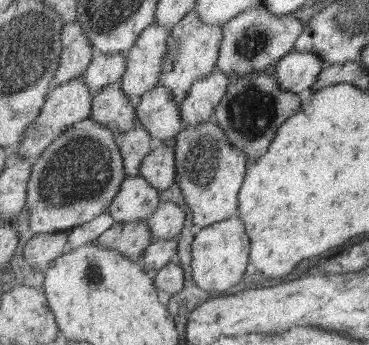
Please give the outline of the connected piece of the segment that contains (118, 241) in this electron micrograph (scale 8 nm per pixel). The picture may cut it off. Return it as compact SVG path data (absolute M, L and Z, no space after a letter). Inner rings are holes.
M147 219L134 222L116 222L116 224L106 231L97 243L106 248L117 248L129 259L137 260L144 255L154 239L152 227Z

